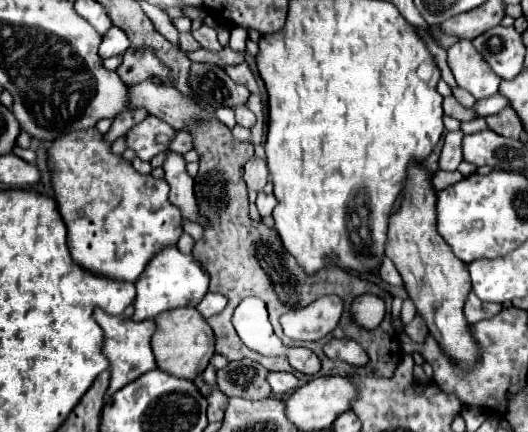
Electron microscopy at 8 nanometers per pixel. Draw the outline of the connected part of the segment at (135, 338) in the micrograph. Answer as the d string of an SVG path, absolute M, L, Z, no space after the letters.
M94 310L94 312L96 312L96 322L100 324L100 328L104 332L102 354L108 358L110 364L110 383L106 392L106 400L108 400L116 390L120 390L122 386L140 378L148 370L156 368L154 354L152 354L152 348L150 348L150 338L152 338L156 326L154 326L154 320L134 322L134 320L124 318L124 316L110 316L102 310Z

